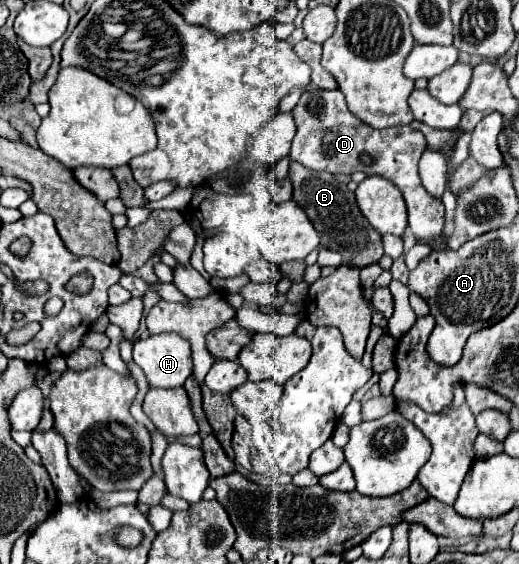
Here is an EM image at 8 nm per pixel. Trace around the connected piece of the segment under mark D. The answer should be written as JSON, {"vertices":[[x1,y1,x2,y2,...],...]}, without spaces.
{"vertices":[[308,89,300,97,292,113,298,127,290,149,292,161,298,161,312,171,348,175,364,171,366,175,380,175,384,179,390,179,404,195,408,207,408,225,414,237,428,243,440,239,444,227,444,205,424,189,418,177,418,161,428,147,420,131,414,131,408,125,388,129,372,129,364,125,348,111,340,89]]}

